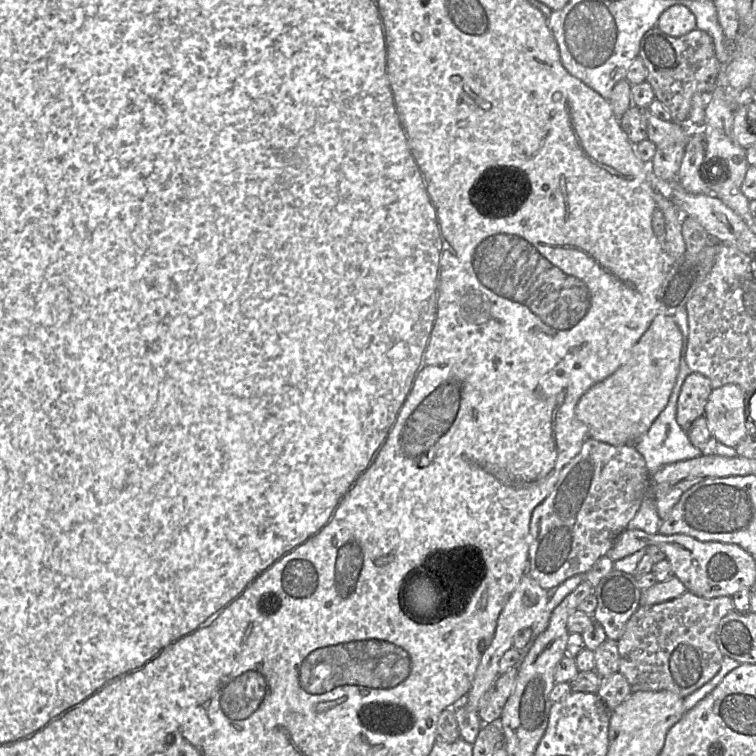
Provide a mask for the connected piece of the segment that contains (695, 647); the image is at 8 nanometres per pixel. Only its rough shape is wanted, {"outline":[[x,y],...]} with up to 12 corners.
{"outline":[[731,596],[640,606],[617,641],[632,692],[686,698],[720,670]]}

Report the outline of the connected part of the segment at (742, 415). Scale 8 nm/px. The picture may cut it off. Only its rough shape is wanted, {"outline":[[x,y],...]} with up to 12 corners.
{"outline":[[713,389],[704,416],[716,440],[746,435],[746,394]]}

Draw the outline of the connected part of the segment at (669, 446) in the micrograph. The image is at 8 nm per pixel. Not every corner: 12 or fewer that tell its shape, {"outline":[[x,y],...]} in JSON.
{"outline":[[685,306],[673,315],[683,337],[680,368],[666,407],[634,444],[649,477],[667,464],[702,455],[676,421],[691,373],[685,360]]}

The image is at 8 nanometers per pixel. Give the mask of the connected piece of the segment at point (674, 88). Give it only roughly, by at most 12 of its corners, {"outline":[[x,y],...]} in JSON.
{"outline":[[710,35],[642,37],[646,81],[671,120],[687,124],[693,95],[724,67]]}

